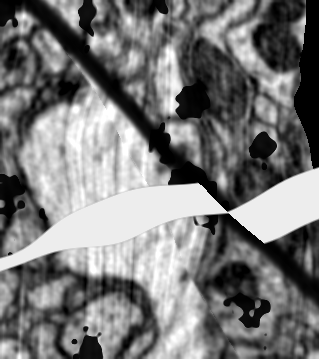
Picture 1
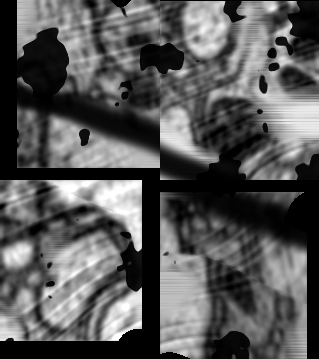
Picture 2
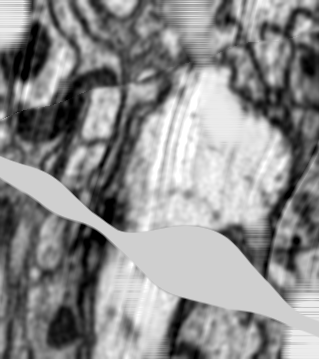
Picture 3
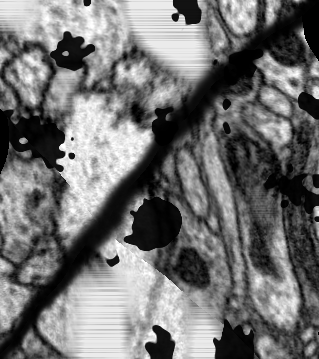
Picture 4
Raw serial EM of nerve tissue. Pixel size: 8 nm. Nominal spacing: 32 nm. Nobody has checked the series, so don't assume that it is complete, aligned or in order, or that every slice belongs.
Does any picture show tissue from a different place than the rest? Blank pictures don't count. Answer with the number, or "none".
none

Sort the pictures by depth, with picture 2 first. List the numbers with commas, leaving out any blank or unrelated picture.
2, 3, 4, 1

